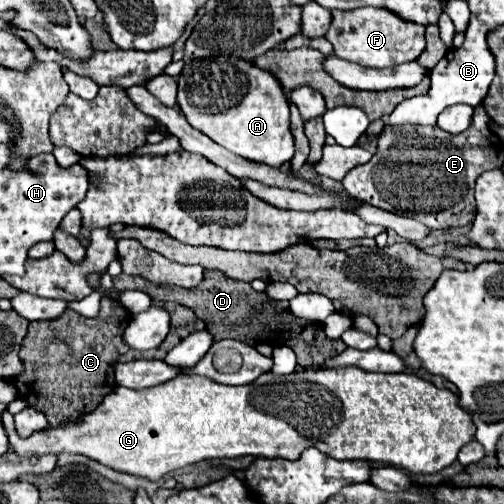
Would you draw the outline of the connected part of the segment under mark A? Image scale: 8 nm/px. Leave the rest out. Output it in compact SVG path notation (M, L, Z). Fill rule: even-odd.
M202 58L186 62L178 78L178 106L190 126L196 126L196 130L206 134L210 140L246 160L280 168L294 156L294 136L290 132L288 98L272 72L258 68L248 60L230 62L220 58Z

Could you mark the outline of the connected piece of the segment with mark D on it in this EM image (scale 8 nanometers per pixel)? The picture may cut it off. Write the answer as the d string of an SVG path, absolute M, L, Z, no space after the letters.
M206 270L204 280L196 288L180 288L180 286L170 286L170 284L152 284L144 278L138 276L128 276L120 274L114 278L114 286L118 290L142 290L146 292L154 302L178 302L194 310L196 316L200 316L208 332L212 332L214 340L224 340L224 338L234 338L240 342L246 342L250 346L256 346L260 342L266 342L270 346L290 346L296 356L298 364L302 368L314 368L324 364L328 358L338 356L344 352L344 342L342 340L332 340L324 334L322 324L314 324L310 320L302 320L294 316L288 308L288 302L278 302L268 298L266 294L256 292L248 282L236 282L222 272L216 270Z

